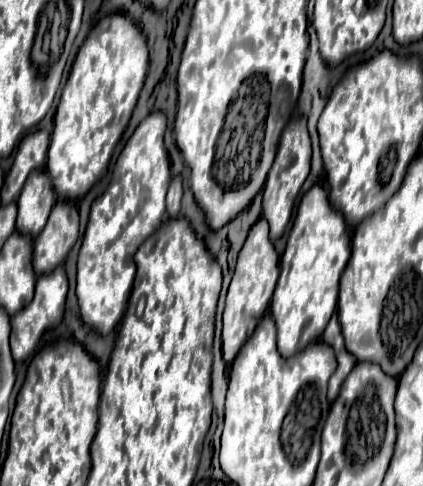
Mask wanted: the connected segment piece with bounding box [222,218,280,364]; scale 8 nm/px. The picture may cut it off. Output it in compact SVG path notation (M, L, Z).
M260 218L250 228L244 246L238 252L236 270L234 270L234 276L232 276L232 282L230 282L230 288L228 288L228 296L226 296L224 328L222 328L222 352L224 352L224 360L228 364L232 364L236 352L248 340L248 336L254 332L258 320L268 310L268 304L270 304L270 298L274 294L274 286L276 286L278 274L280 274L278 254L276 254L272 242L268 238L266 218Z

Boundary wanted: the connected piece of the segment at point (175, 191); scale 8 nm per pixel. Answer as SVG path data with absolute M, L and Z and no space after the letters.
M178 174L170 180L168 194L166 194L166 212L170 218L180 214L180 198L182 198L182 178Z

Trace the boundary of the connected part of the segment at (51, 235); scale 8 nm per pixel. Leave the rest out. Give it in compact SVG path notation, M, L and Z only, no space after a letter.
M58 200L48 216L46 226L34 242L34 270L46 274L64 262L78 238L78 210L70 200Z

